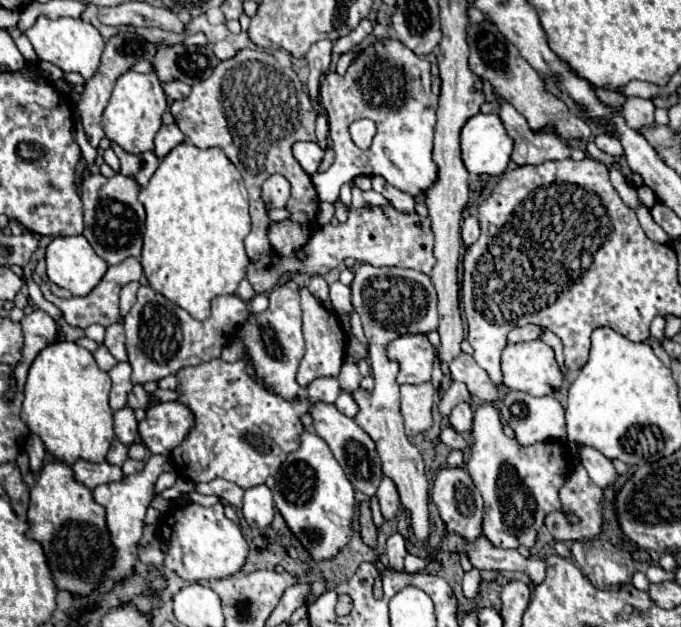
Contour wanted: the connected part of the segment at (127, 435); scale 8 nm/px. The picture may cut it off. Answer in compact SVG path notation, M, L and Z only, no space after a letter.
M125 406L115 412L115 434L123 444L131 444L137 438L137 420L133 408Z

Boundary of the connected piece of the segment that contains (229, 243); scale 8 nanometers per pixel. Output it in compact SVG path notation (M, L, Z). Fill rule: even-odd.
M183 142L163 158L149 184L139 192L139 202L146 212L141 266L149 286L187 310L193 318L205 320L211 314L211 300L215 296L235 294L239 282L247 276L249 260L243 240L251 232L251 218L249 196L239 170L221 148L201 150L191 142Z

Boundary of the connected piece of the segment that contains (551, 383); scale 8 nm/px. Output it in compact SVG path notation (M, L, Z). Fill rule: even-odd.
M531 340L521 344L509 344L503 350L501 358L501 370L503 370L503 384L509 390L527 392L531 396L545 396L555 394L563 384L563 372L555 360L555 352L551 346L547 346L543 340Z

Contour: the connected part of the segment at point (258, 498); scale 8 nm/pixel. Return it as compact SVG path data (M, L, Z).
M265 484L245 490L243 516L251 526L267 528L271 524L271 520L273 520L273 512L275 512L273 492Z

